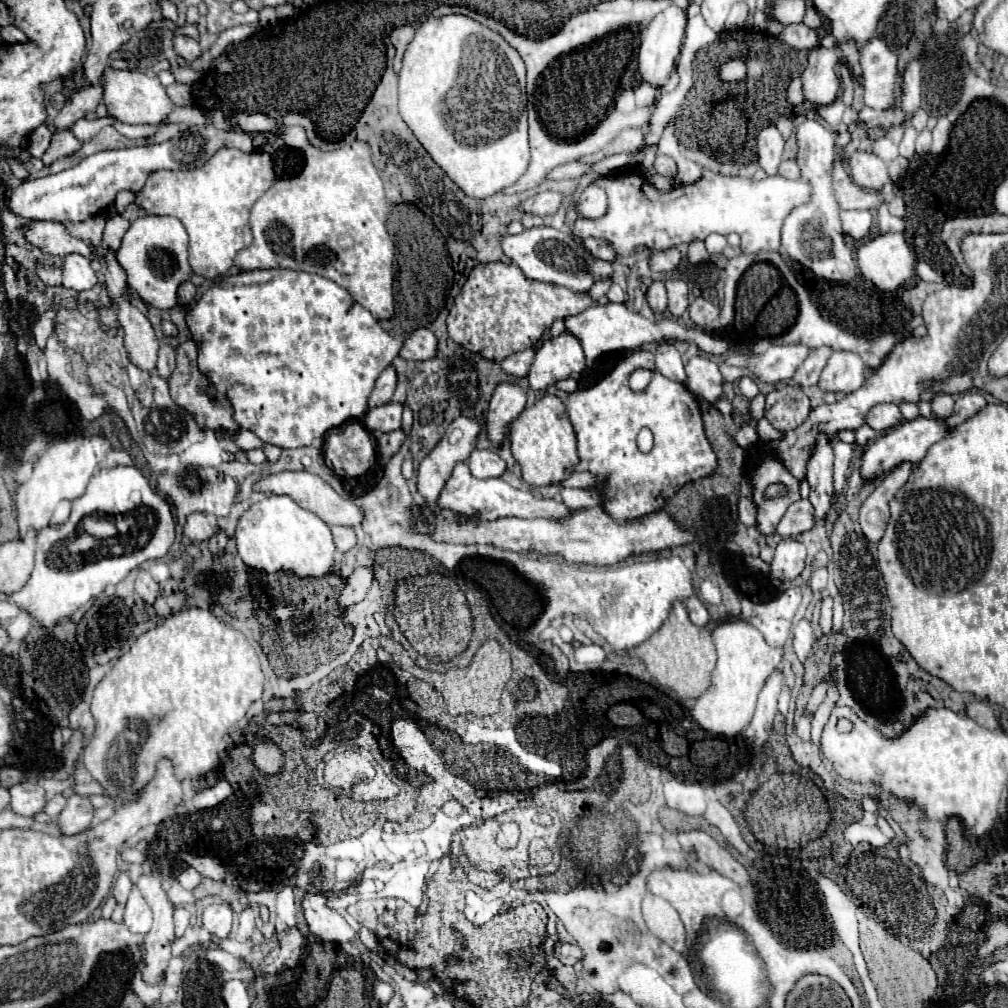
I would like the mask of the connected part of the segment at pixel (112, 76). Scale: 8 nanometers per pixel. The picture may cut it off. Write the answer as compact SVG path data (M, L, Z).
M106 68L102 76L102 86L104 86L104 104L108 108L108 114L126 124L160 124L174 108L172 100L168 98L166 90L162 88L156 76Z

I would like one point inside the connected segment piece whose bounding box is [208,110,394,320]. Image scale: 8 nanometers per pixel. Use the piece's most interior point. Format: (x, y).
(330, 220)

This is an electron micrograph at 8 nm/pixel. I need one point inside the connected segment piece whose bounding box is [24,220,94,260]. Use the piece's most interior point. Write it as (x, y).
(51, 238)

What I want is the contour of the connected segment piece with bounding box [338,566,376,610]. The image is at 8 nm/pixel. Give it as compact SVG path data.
M358 566L358 568L354 568L354 572L348 578L346 588L342 590L340 600L338 600L342 610L350 604L356 604L356 602L364 600L364 596L368 594L368 590L374 582L374 572L376 572L376 566Z

